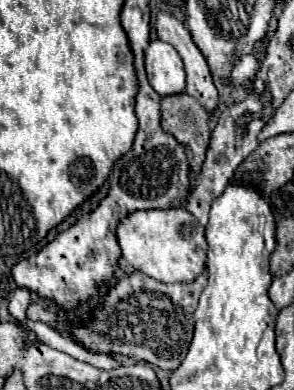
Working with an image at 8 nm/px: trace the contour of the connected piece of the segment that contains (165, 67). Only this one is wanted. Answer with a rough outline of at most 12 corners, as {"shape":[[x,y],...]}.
{"shape":[[160,39],[146,49],[148,81],[160,97],[184,93],[184,63]]}

